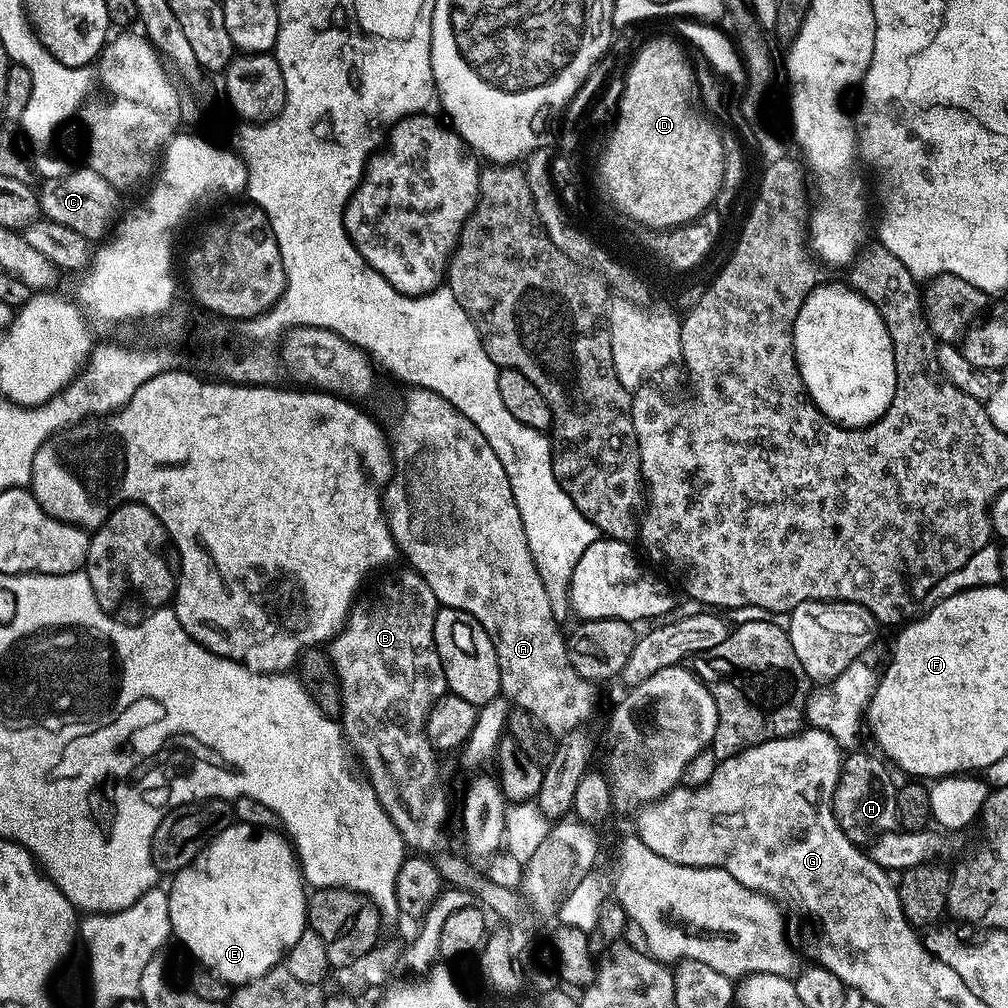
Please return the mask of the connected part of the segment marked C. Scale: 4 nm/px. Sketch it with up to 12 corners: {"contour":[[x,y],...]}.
{"contour":[[93,168],[49,176],[39,215],[90,242],[117,215],[118,190]]}

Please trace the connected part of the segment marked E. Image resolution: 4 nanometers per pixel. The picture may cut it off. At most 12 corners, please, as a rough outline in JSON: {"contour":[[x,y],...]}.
{"contour":[[234,822],[166,891],[172,936],[230,985],[306,931],[279,831]]}

